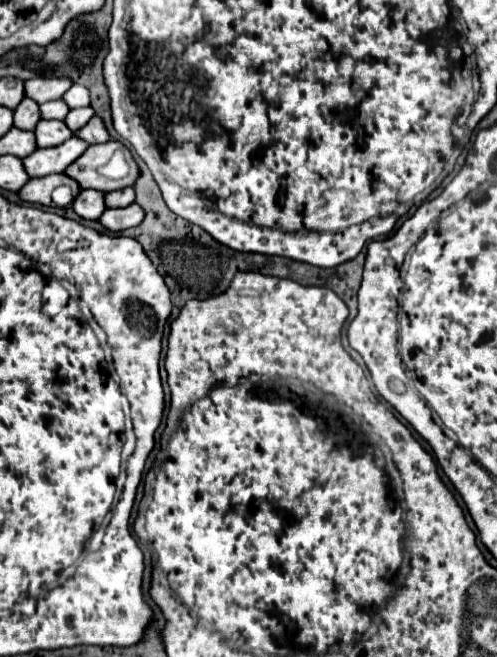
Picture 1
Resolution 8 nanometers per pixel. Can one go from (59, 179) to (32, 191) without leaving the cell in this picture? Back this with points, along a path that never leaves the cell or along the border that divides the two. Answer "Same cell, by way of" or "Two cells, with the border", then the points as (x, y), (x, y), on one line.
Same cell, by way of (46, 189)

